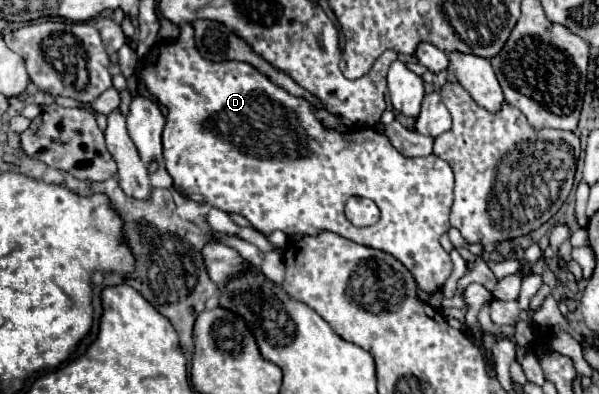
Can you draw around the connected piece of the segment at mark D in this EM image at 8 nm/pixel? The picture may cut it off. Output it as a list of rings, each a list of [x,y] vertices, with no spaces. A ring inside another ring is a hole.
[[[184,24],[180,28],[180,36],[174,42],[166,42],[166,44],[156,44],[150,54],[144,58],[144,62],[138,58],[138,54],[124,44],[118,50],[118,66],[122,70],[122,74],[126,78],[134,76],[134,72],[138,70],[138,82],[144,84],[144,88],[160,102],[160,106],[166,108],[166,126],[164,126],[164,134],[162,134],[162,146],[164,146],[164,166],[168,170],[168,174],[174,180],[174,188],[196,202],[214,206],[218,210],[224,212],[236,212],[242,214],[244,218],[250,220],[252,228],[256,228],[258,232],[262,232],[264,236],[272,234],[274,230],[282,230],[284,234],[318,234],[320,230],[330,230],[336,232],[348,240],[354,240],[358,244],[364,246],[372,246],[384,252],[390,252],[392,256],[396,256],[416,278],[420,290],[424,290],[426,294],[436,294],[442,286],[444,280],[448,280],[448,276],[452,274],[452,260],[450,254],[440,246],[440,236],[446,232],[446,224],[448,224],[448,214],[453,203],[453,187],[454,187],[454,174],[450,164],[438,156],[424,156],[424,158],[408,158],[404,154],[400,154],[388,136],[376,132],[374,128],[352,128],[348,132],[338,132],[332,128],[326,128],[322,124],[322,120],[316,116],[314,106],[304,100],[304,98],[296,98],[290,92],[286,92],[282,86],[274,84],[268,76],[264,76],[262,72],[258,72],[254,66],[246,64],[246,62],[236,62],[236,60],[222,60],[222,62],[210,62],[206,60],[198,48],[196,48],[196,40],[194,40],[194,28],[190,24]],[[352,196],[366,196],[372,198],[374,204],[382,210],[380,220],[374,226],[366,226],[366,228],[356,228],[352,226],[352,222],[346,218],[344,214],[344,206]]]

